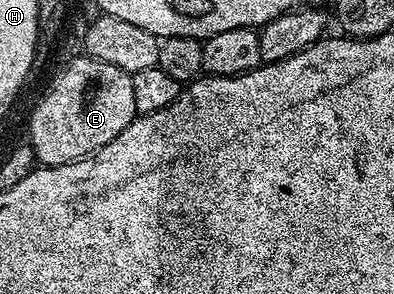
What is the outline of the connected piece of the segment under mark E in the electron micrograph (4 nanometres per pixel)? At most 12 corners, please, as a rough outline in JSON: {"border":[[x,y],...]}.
{"border":[[80,54],[31,111],[34,162],[100,151],[137,114],[133,81]]}

